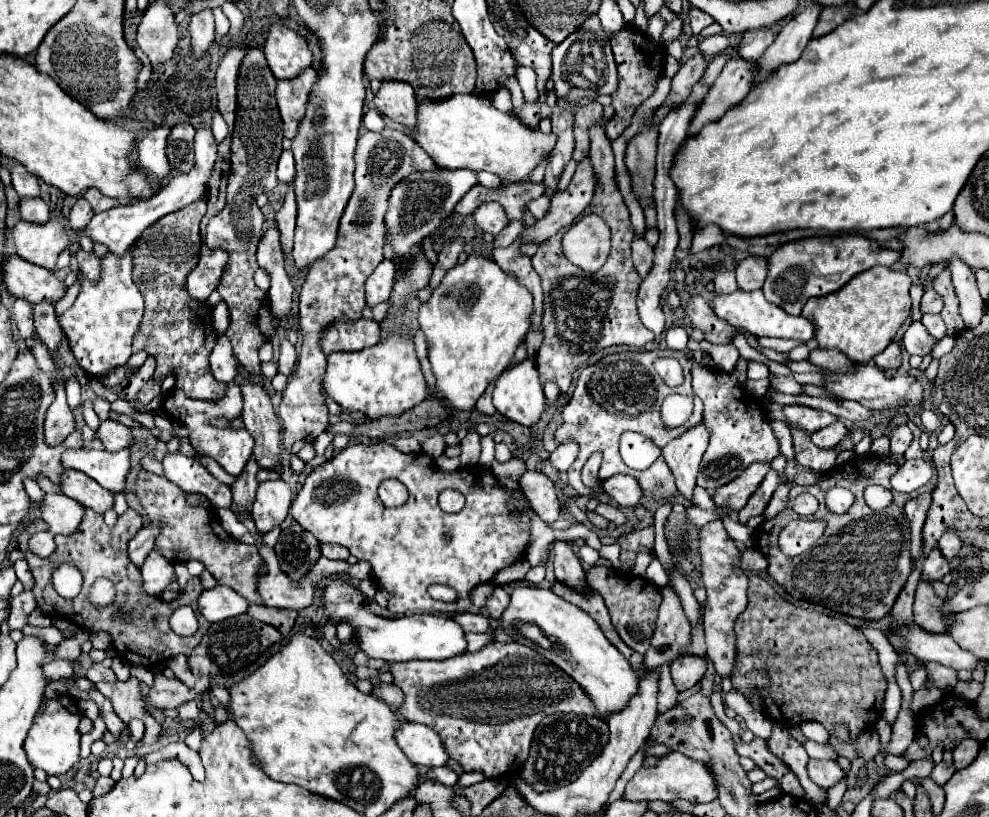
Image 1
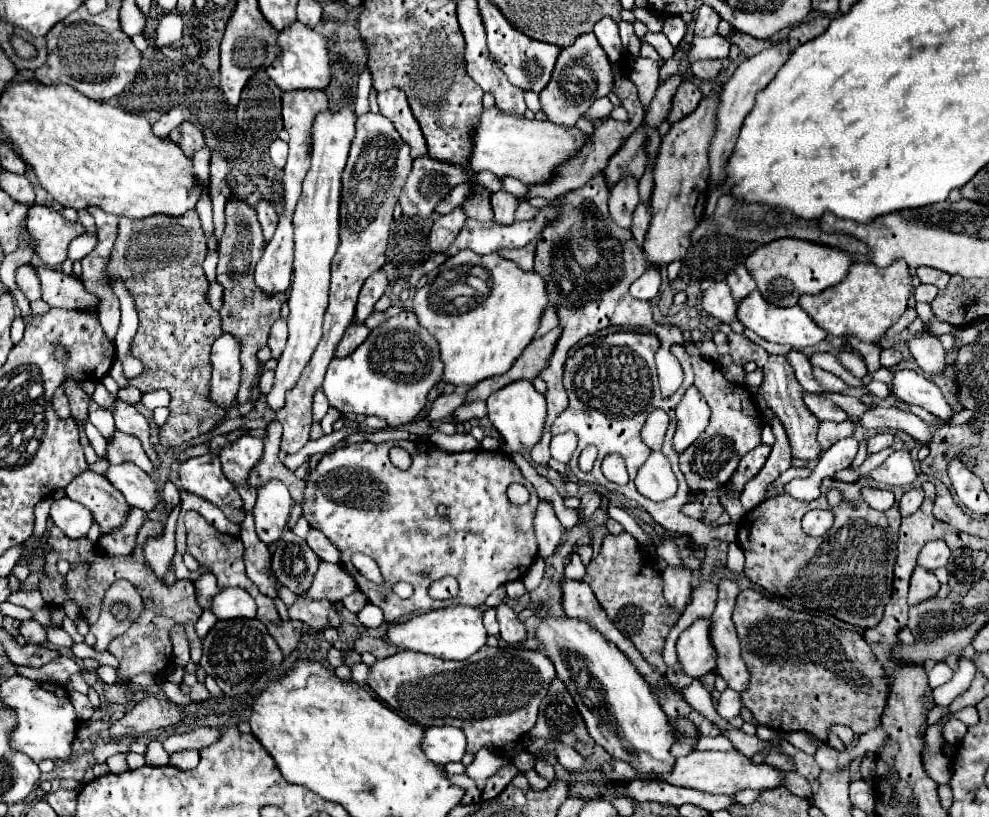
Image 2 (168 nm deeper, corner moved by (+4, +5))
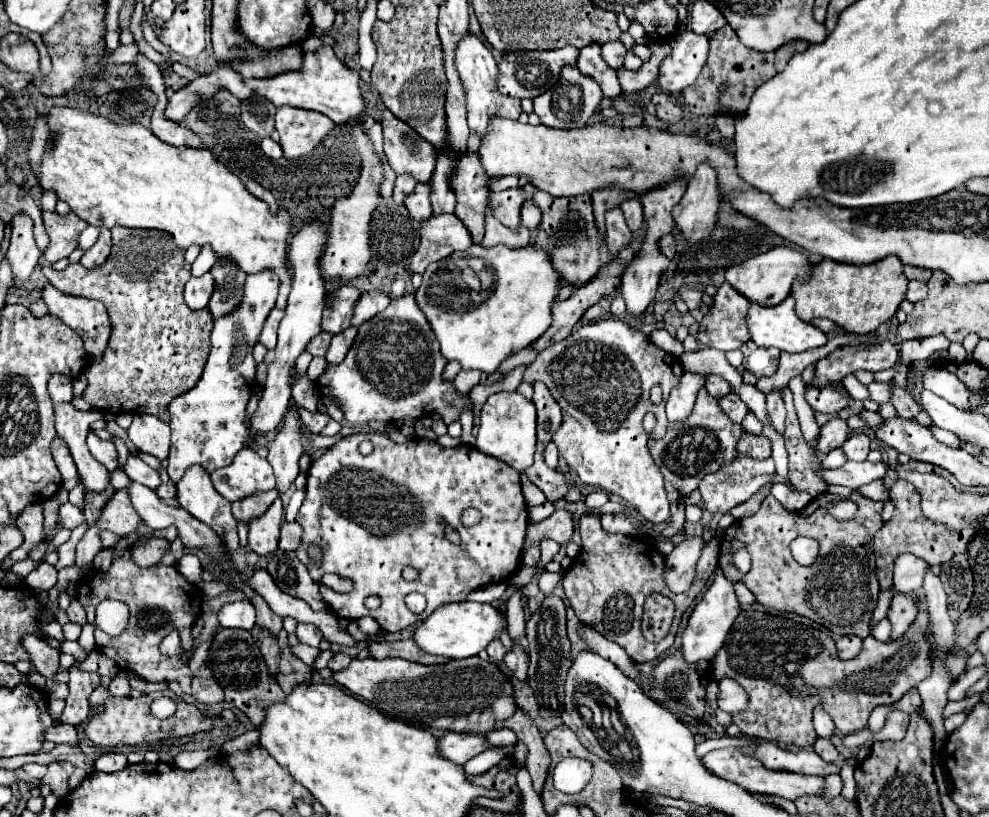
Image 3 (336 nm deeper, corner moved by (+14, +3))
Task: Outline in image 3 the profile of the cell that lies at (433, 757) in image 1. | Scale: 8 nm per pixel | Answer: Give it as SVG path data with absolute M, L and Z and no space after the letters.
M448 732L440 738L442 756L458 764L466 764L470 758L482 754L488 748L494 748L494 746L486 740L486 736L478 736L470 732L462 732L462 734Z

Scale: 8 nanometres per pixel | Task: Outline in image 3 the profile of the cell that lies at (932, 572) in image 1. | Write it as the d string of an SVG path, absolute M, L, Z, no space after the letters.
M894 594L888 616L886 616L890 620L890 624L892 624L890 642L894 642L894 640L898 640L900 636L906 634L906 630L916 620L916 614L918 614L918 602L912 596Z

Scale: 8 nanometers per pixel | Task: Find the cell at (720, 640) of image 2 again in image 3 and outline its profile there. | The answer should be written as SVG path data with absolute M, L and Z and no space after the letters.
M724 678L720 682L718 708L724 710L724 712L728 712L728 714L744 712L748 708L748 694L746 694L746 690L742 690L738 686L738 682L734 682L732 678Z

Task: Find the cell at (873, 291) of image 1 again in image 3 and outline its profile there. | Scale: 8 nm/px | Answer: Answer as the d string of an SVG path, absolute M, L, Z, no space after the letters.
M888 255L874 264L851 265L823 258L812 266L808 280L796 280L792 294L796 300L796 314L810 322L812 318L828 318L836 326L854 334L874 332L880 324L888 322L900 302L906 298L908 278L902 272L902 262L896 255Z

